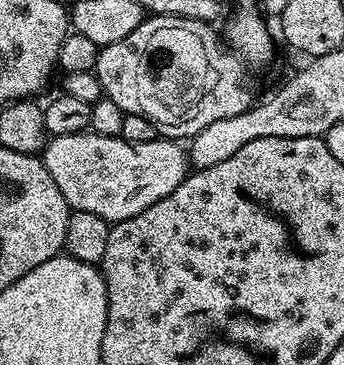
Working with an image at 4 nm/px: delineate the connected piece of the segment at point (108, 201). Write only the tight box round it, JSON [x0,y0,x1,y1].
[41,130,189,222]

